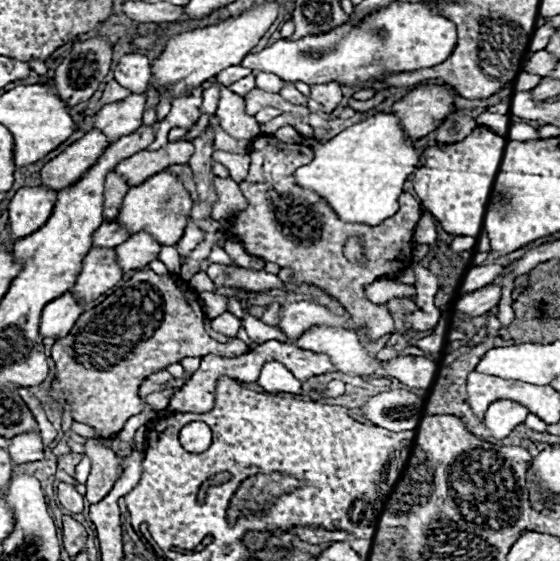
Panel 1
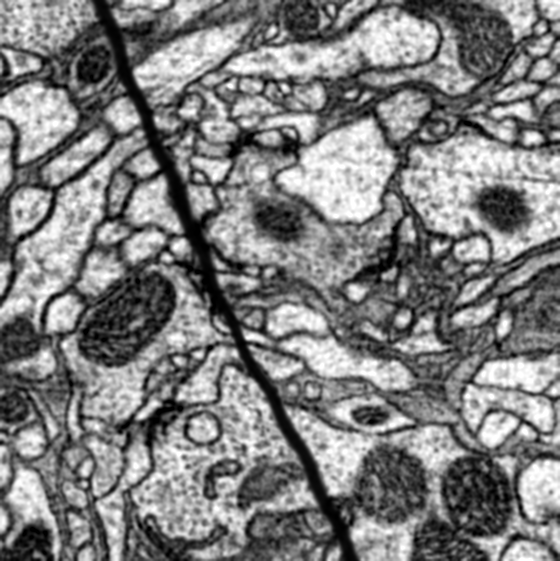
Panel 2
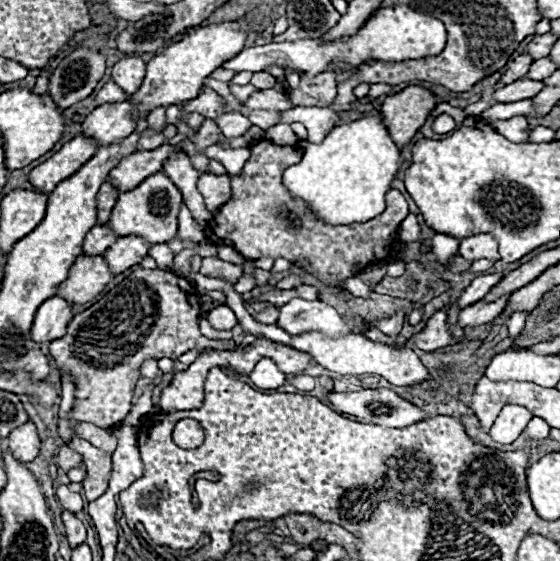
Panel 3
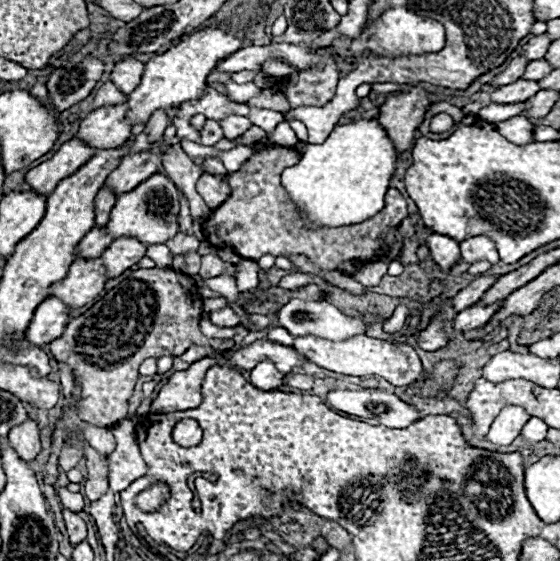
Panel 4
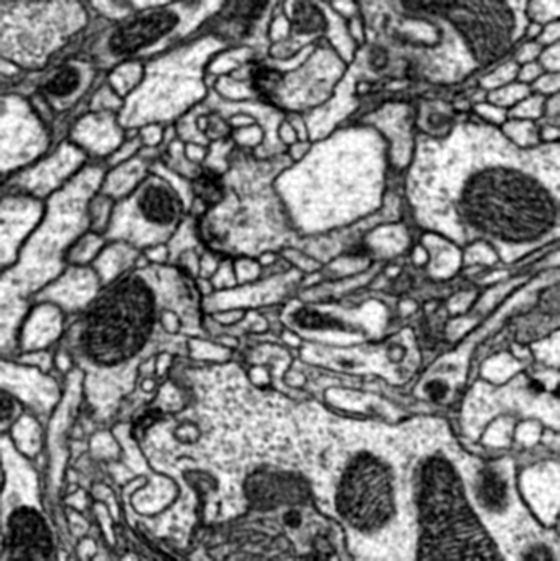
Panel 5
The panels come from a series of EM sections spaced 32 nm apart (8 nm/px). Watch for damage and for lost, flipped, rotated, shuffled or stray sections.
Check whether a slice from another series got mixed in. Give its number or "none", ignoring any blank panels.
none

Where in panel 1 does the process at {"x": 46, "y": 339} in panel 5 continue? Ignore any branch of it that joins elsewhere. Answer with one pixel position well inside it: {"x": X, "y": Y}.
{"x": 56, "y": 322}

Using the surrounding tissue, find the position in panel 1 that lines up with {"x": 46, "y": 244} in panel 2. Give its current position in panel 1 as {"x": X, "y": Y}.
{"x": 44, "y": 247}

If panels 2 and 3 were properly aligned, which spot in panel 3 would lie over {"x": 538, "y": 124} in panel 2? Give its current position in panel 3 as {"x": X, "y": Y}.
{"x": 544, "y": 122}

